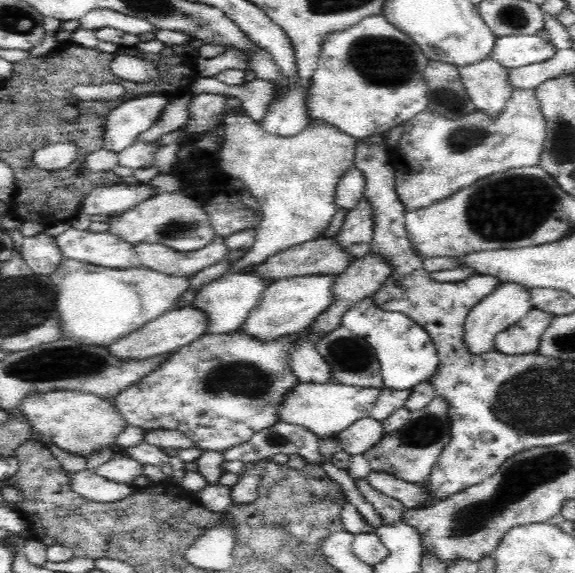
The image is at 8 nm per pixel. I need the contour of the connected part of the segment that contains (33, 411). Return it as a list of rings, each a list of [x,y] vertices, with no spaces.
[[[78,390],[50,391],[43,395],[34,395],[24,401],[22,413],[31,420],[37,437],[70,456],[84,459],[106,449],[118,451],[118,441],[128,431],[129,425],[127,417],[120,412],[112,399],[107,400],[99,395]]]

